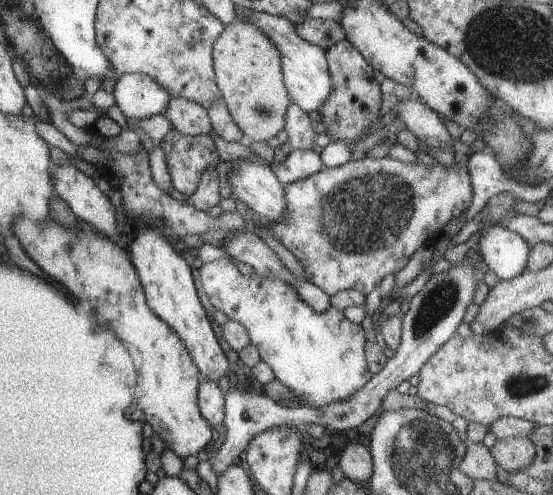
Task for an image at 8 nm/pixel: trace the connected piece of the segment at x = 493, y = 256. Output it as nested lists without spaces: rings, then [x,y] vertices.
[[[495,224],[480,233],[478,242],[480,255],[499,280],[513,279],[527,267],[532,247],[515,231]]]

